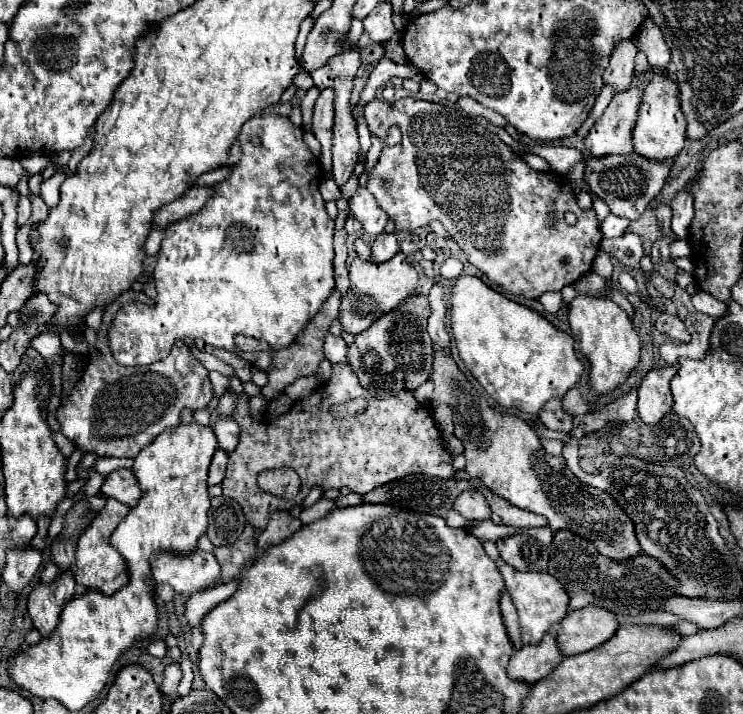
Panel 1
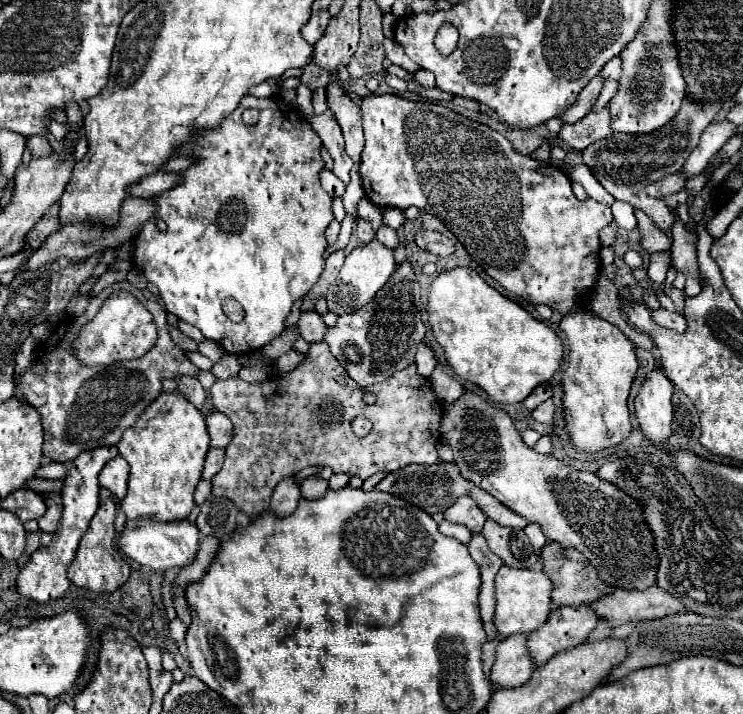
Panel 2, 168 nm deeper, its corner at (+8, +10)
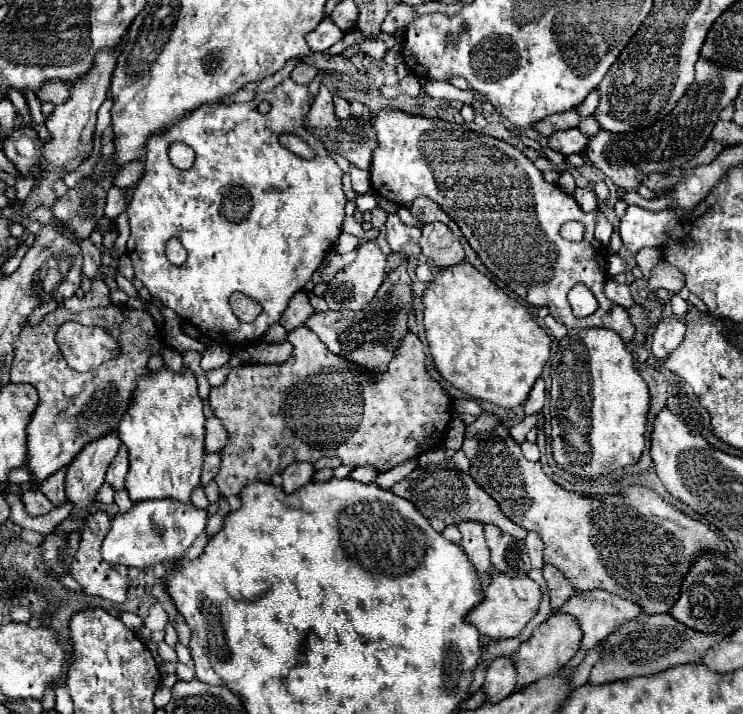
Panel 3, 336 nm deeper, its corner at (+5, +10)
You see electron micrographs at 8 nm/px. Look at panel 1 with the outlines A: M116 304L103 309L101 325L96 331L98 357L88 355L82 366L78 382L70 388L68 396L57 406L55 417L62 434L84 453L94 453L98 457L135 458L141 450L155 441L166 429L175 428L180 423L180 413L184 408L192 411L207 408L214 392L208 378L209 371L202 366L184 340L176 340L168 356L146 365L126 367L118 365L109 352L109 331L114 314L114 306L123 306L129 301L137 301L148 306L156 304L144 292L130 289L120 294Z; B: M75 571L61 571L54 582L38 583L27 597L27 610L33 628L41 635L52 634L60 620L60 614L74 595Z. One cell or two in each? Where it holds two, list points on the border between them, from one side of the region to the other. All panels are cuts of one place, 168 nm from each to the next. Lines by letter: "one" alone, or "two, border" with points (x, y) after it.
A: one
B: one

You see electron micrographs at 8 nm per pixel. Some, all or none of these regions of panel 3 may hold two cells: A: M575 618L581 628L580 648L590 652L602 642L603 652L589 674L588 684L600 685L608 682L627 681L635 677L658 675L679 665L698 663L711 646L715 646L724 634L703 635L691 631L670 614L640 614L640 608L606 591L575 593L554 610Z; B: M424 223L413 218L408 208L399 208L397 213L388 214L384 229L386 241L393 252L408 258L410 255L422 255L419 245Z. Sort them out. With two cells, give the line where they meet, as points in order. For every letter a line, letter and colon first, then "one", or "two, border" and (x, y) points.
A: two, border (640, 614), (625, 620), (601, 641)
B: two, border (396, 213), (404, 223), (417, 227), (421, 231)

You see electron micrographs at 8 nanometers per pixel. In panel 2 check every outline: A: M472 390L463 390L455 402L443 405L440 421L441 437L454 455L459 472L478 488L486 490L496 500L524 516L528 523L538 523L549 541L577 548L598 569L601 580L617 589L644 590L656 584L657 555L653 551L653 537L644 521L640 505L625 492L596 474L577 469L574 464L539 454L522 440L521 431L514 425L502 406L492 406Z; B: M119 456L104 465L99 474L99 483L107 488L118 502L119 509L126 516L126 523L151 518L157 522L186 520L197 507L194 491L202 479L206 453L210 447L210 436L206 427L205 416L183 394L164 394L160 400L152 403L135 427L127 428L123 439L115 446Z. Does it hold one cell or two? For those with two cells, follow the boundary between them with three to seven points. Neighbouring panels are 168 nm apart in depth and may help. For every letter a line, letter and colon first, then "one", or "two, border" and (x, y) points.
A: one
B: two, border (119, 454), (128, 464), (129, 470), (126, 493), (118, 502)

